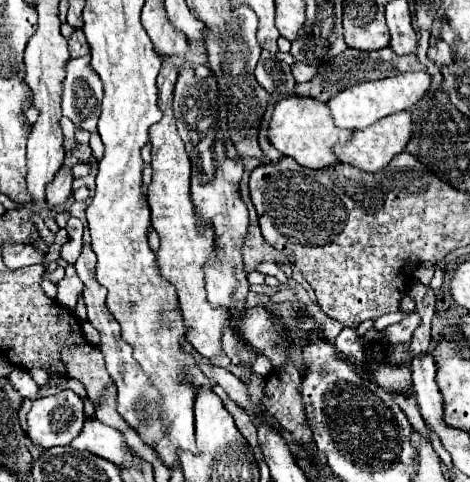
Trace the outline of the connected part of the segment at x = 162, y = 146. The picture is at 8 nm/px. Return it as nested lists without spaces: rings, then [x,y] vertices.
[[[162,56],[162,70],[158,74],[156,86],[158,86],[158,108],[162,110],[162,120],[158,124],[154,124],[150,128],[150,144],[152,144],[152,182],[148,186],[148,202],[150,202],[150,210],[152,210],[152,226],[154,230],[160,234],[160,250],[158,250],[158,268],[160,274],[176,288],[178,292],[178,302],[182,308],[182,318],[184,318],[184,326],[186,326],[186,340],[194,346],[194,350],[198,354],[202,354],[204,358],[214,358],[220,356],[222,346],[220,346],[220,336],[222,336],[222,328],[228,326],[228,312],[220,310],[220,308],[212,308],[208,306],[206,300],[206,290],[204,290],[204,262],[212,256],[212,236],[210,234],[198,234],[196,232],[196,214],[194,214],[194,206],[190,200],[190,160],[188,154],[184,150],[184,142],[178,136],[176,130],[176,118],[172,114],[172,92],[174,92],[174,84],[176,84],[176,76],[178,70],[172,62],[170,56]]]

